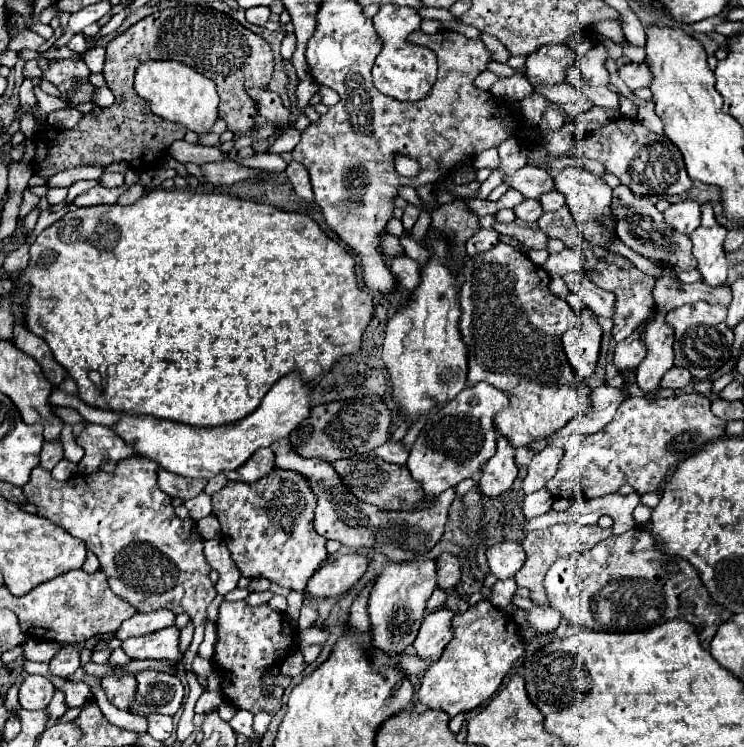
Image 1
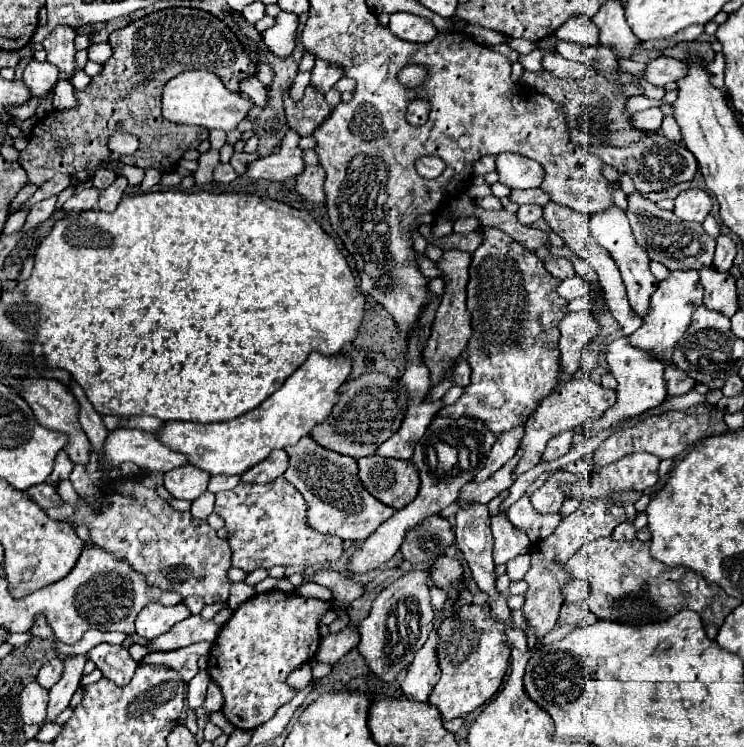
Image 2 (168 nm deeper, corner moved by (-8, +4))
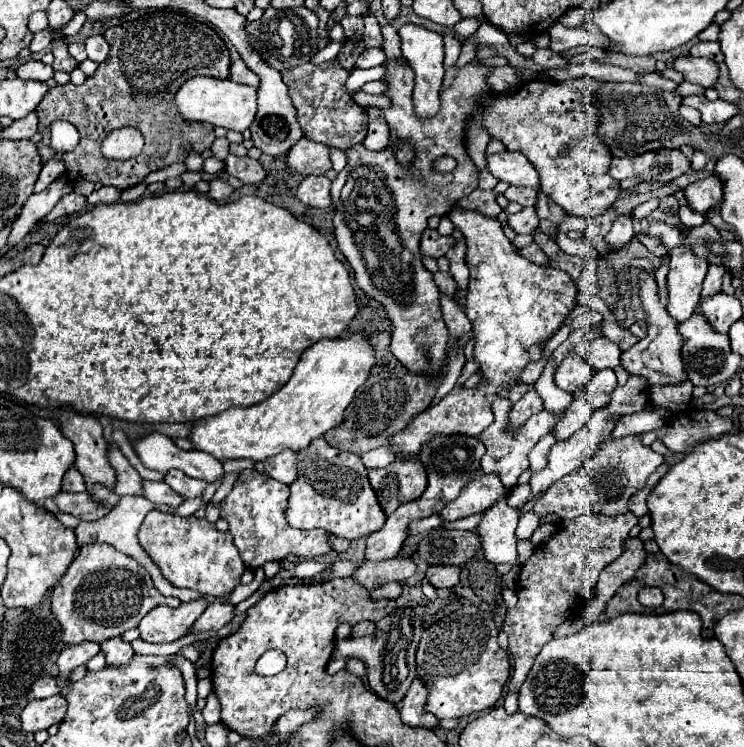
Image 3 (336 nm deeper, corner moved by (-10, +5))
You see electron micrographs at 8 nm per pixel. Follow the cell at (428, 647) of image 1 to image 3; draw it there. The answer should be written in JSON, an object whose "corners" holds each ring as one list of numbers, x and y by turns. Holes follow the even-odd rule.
{"corners":[[414,679,412,687,408,689,402,707,400,707,400,717,402,723,408,727,426,727,426,729,436,729,438,727,438,719,432,713,424,711,424,703,426,703,426,695,428,689,420,679]]}

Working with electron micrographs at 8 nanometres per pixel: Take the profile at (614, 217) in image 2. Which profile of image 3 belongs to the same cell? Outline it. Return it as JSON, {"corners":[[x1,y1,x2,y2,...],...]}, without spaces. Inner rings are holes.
{"corners":[[644,273,640,279,640,297,642,297,642,305,648,315,648,321,646,321,648,335,644,339,640,339,634,347,630,347,628,351,622,353,622,367,626,371,630,371,632,375,642,375,644,379,648,379,650,385,674,385,674,383,688,381,688,375,686,375,684,363,682,363,682,355,680,355,682,337,676,329,676,321,662,307,660,299,658,299,656,281,648,273]]}

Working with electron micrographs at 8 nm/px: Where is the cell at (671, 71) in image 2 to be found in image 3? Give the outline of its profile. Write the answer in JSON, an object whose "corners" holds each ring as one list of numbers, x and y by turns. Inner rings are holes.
{"corners":[[680,57,674,61,674,69,684,73,686,81,698,83,702,87,716,87,720,79,718,63,708,57]]}

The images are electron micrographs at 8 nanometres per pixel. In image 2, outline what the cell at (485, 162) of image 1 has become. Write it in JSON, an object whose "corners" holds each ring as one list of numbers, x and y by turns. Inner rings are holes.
{"corners":[[498,154,496,172,500,182,510,188,538,188,542,184,542,166,520,154]]}

